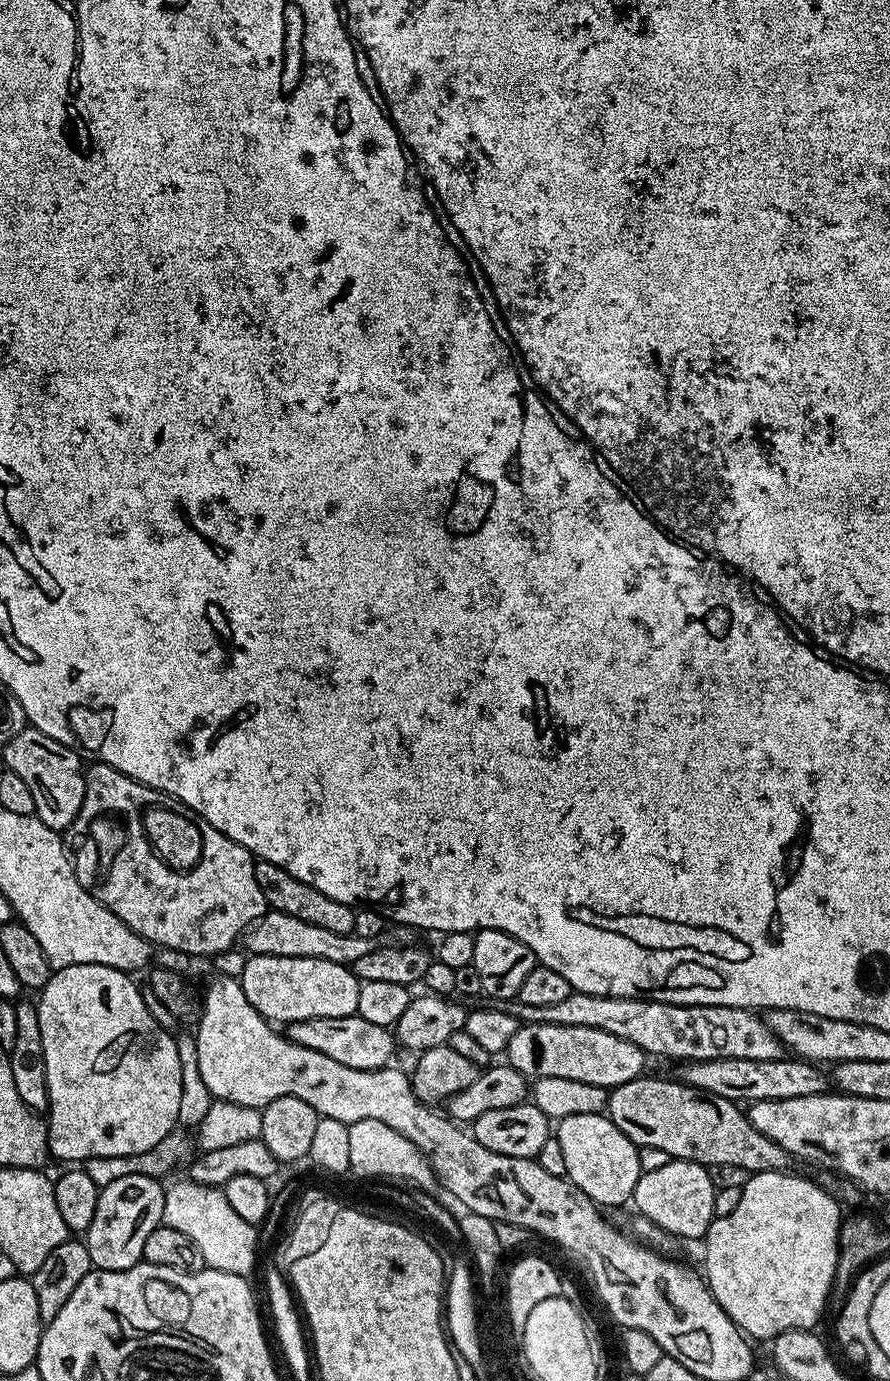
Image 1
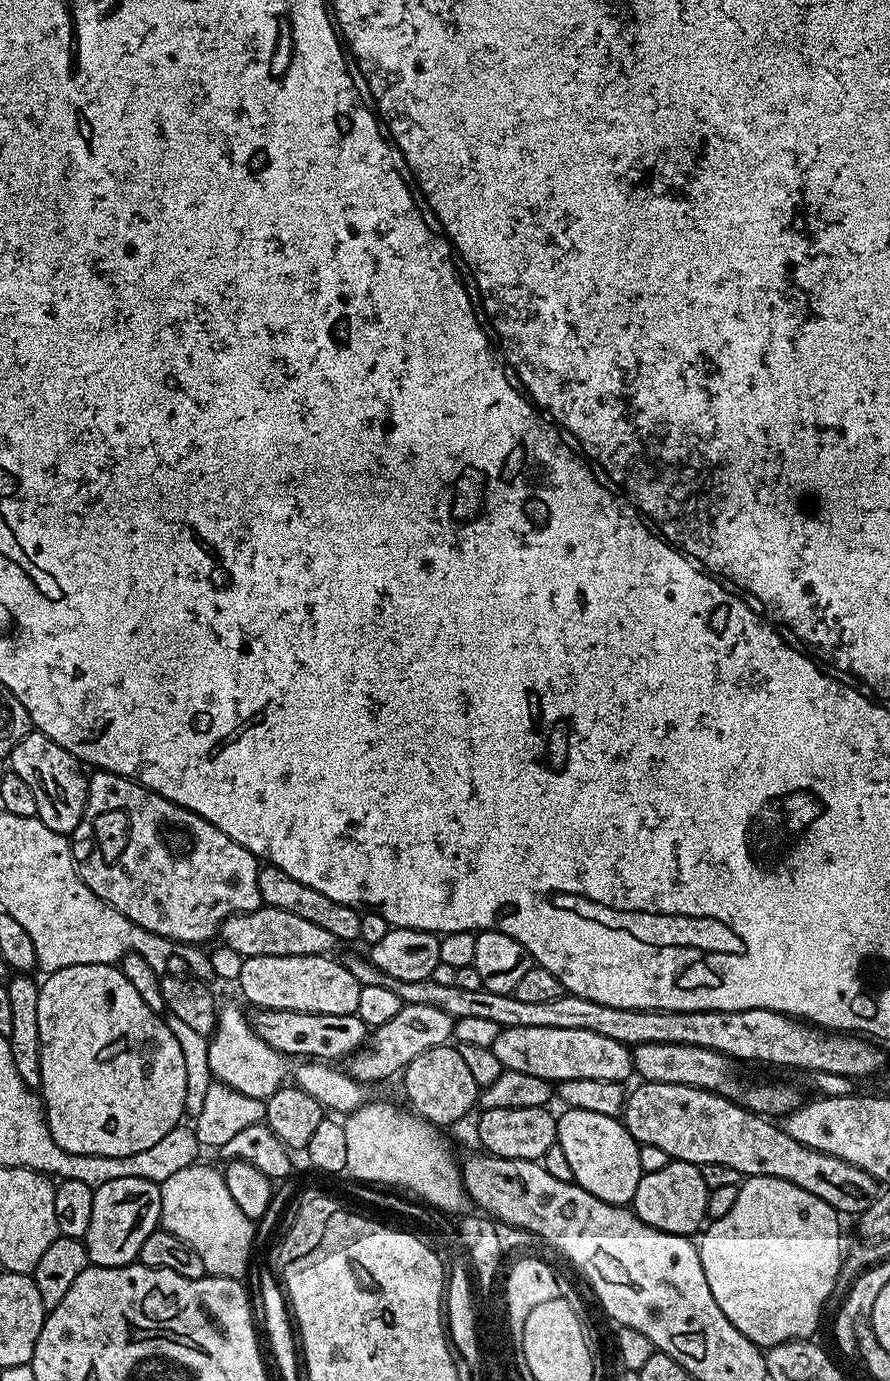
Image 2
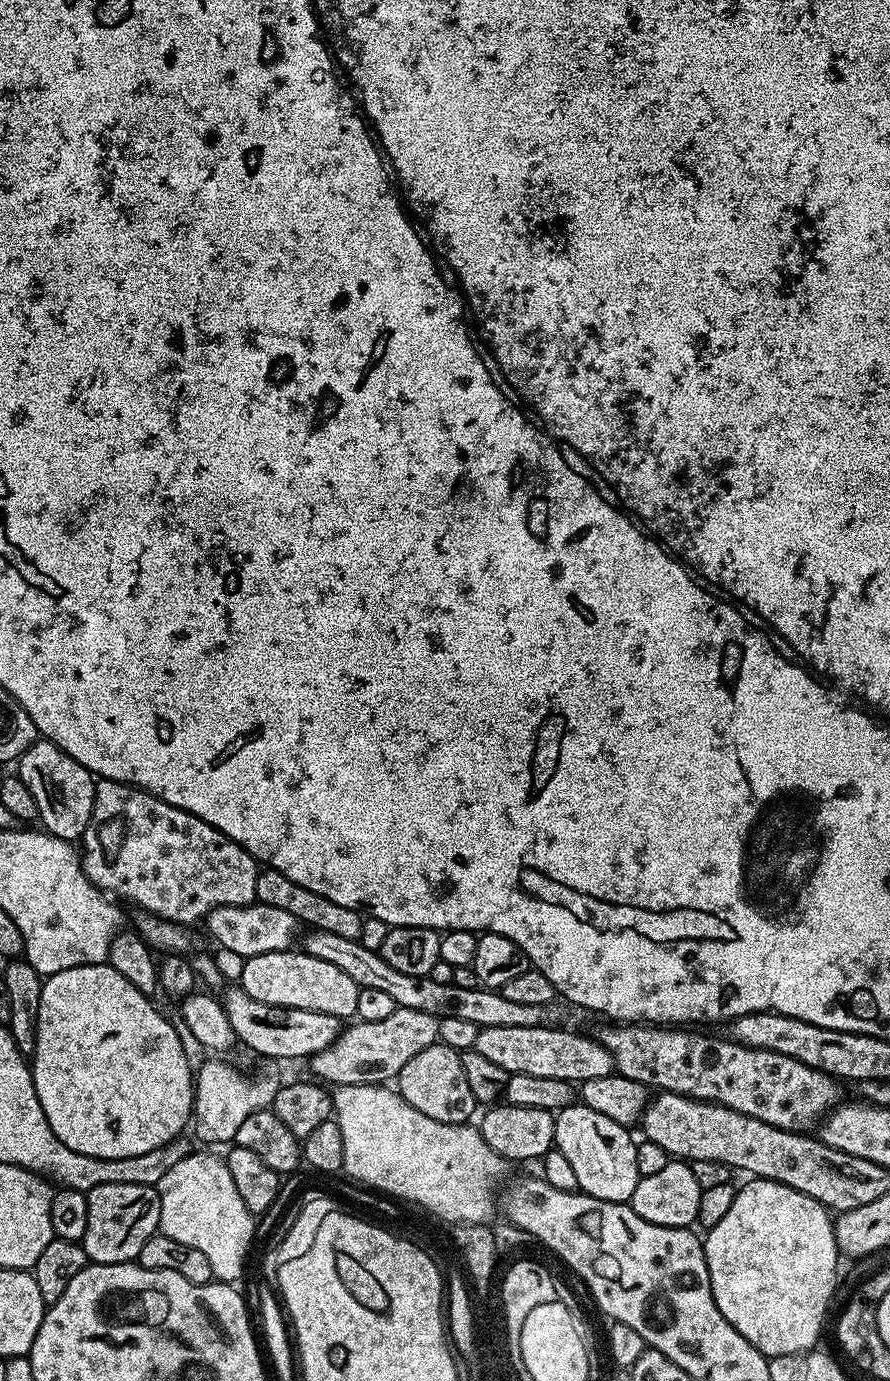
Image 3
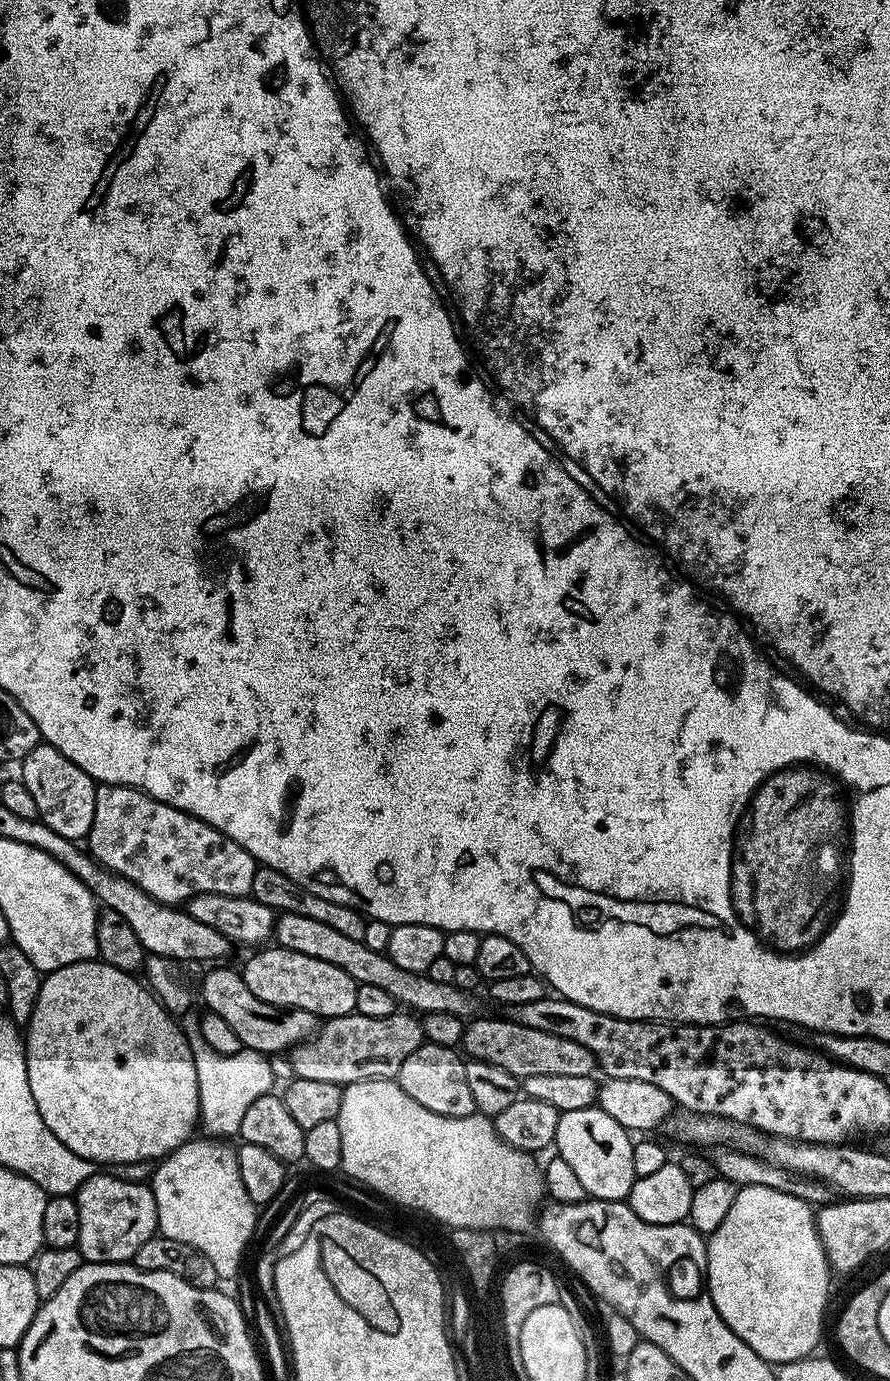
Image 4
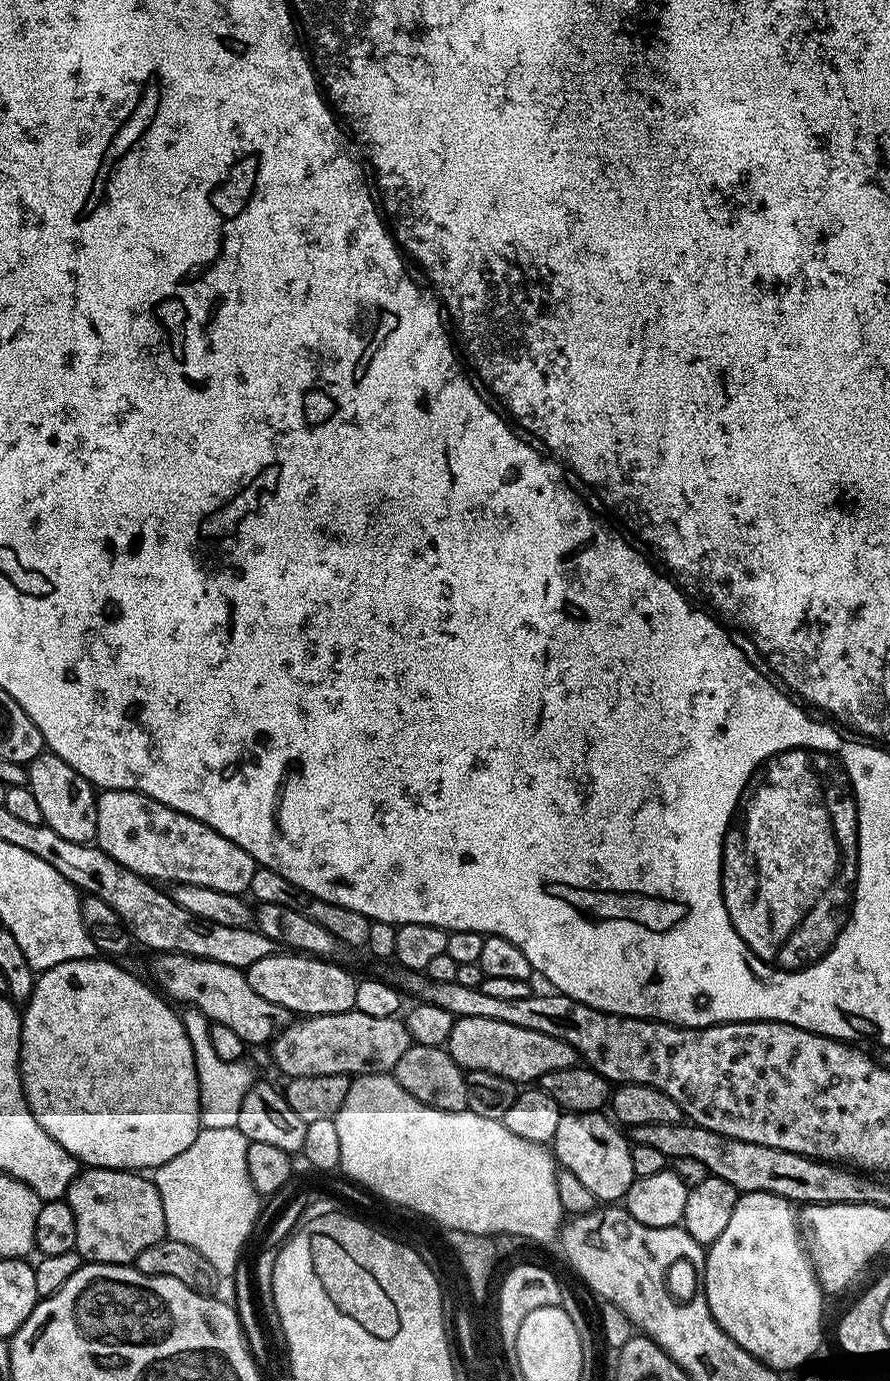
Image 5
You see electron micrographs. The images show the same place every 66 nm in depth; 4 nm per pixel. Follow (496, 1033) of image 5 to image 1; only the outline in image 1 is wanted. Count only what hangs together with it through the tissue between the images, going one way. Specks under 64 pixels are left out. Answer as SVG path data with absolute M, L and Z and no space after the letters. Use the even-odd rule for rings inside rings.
M521 1023L514 1038L510 1038L506 1060L529 1078L574 1078L574 1082L590 1082L611 1090L640 1077L645 1071L646 1054L634 1042L590 1026Z

